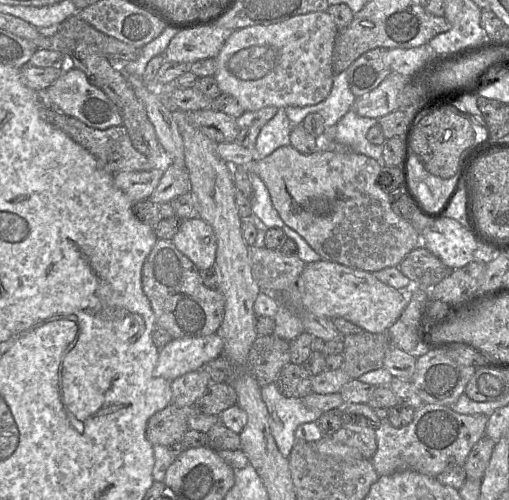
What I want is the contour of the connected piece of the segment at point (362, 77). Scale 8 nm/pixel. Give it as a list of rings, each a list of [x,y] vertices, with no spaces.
[[[384,48],[369,50],[346,70],[349,88],[356,98],[374,90],[391,73],[386,62],[387,50]]]

